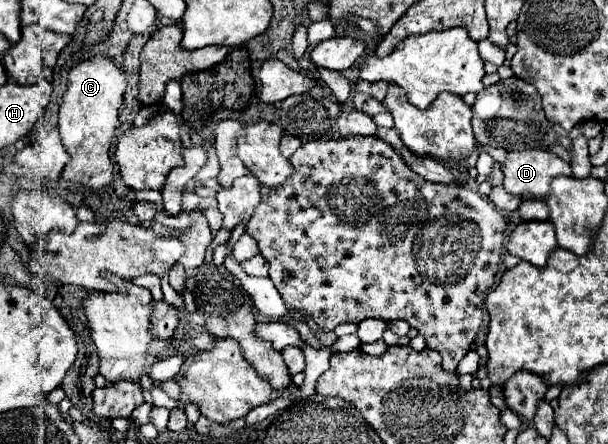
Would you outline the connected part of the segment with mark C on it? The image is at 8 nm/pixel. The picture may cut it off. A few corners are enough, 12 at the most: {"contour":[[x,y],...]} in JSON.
{"contour":[[95,56],[59,108],[63,180],[103,190],[125,76]]}

